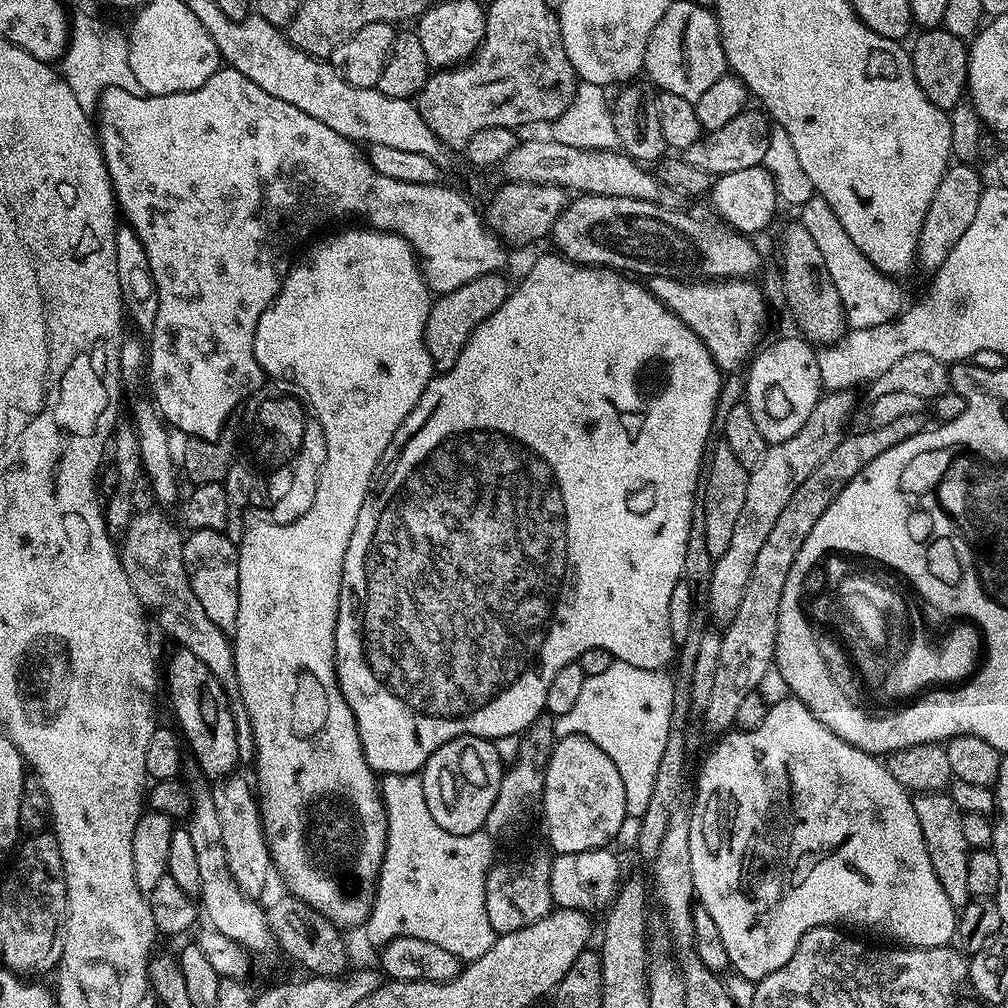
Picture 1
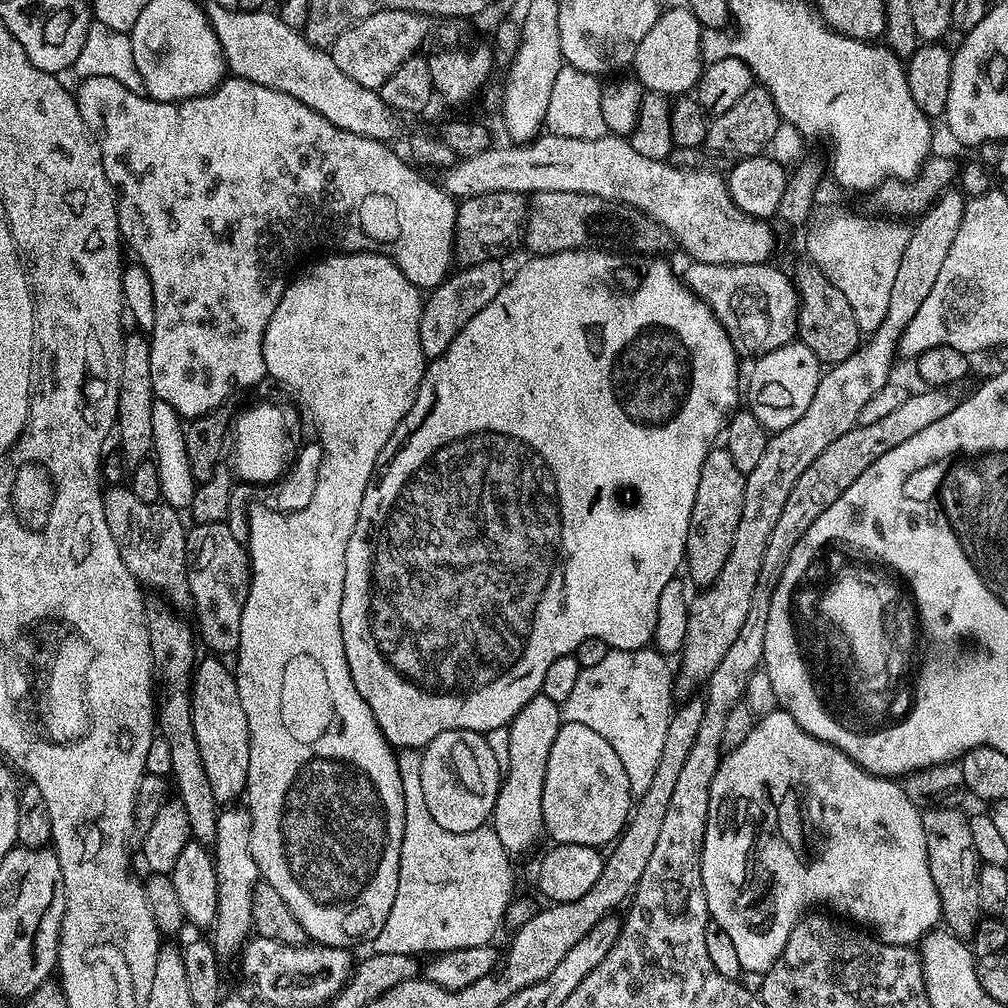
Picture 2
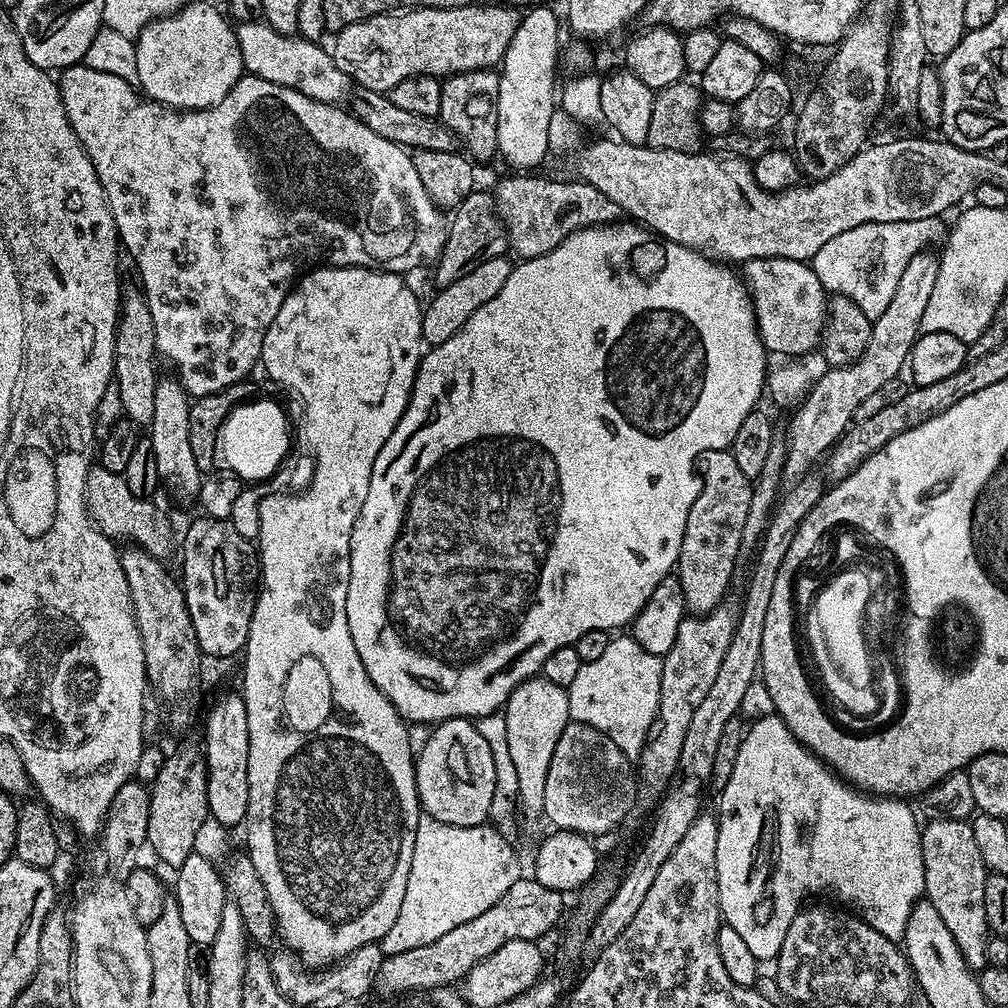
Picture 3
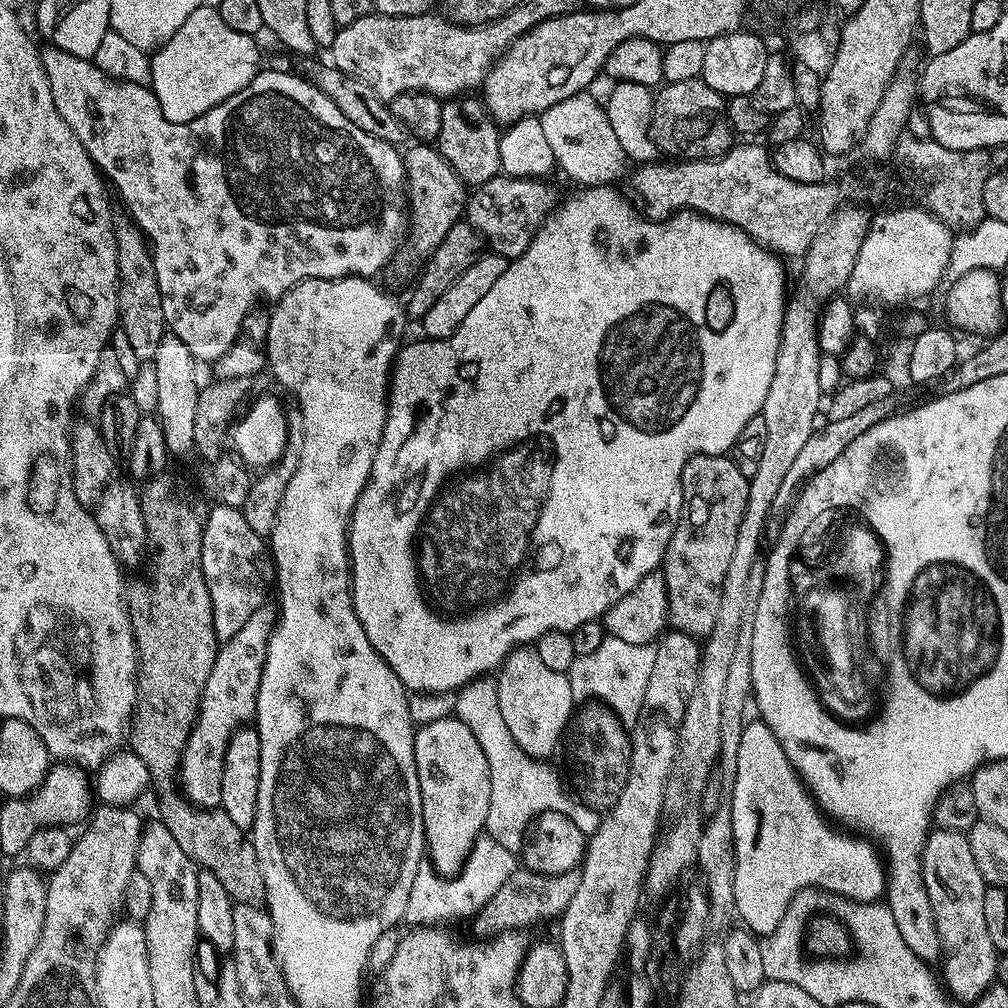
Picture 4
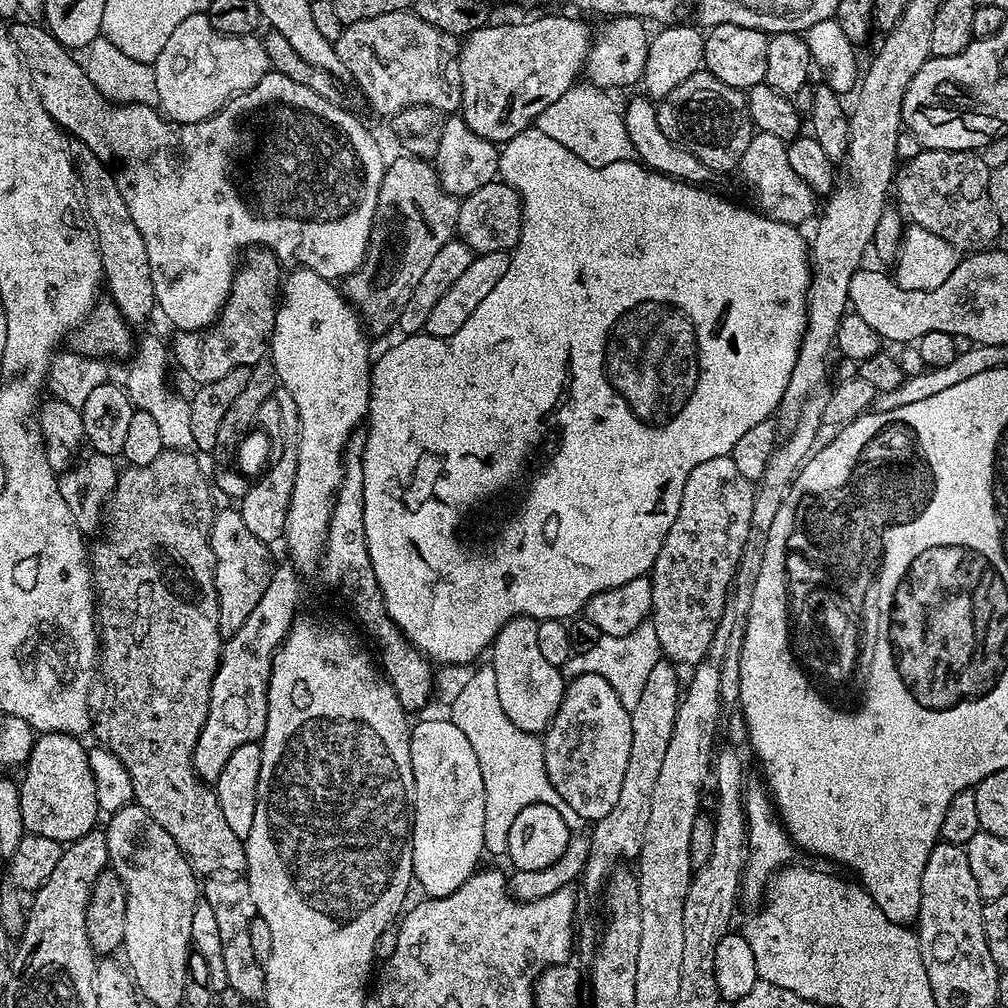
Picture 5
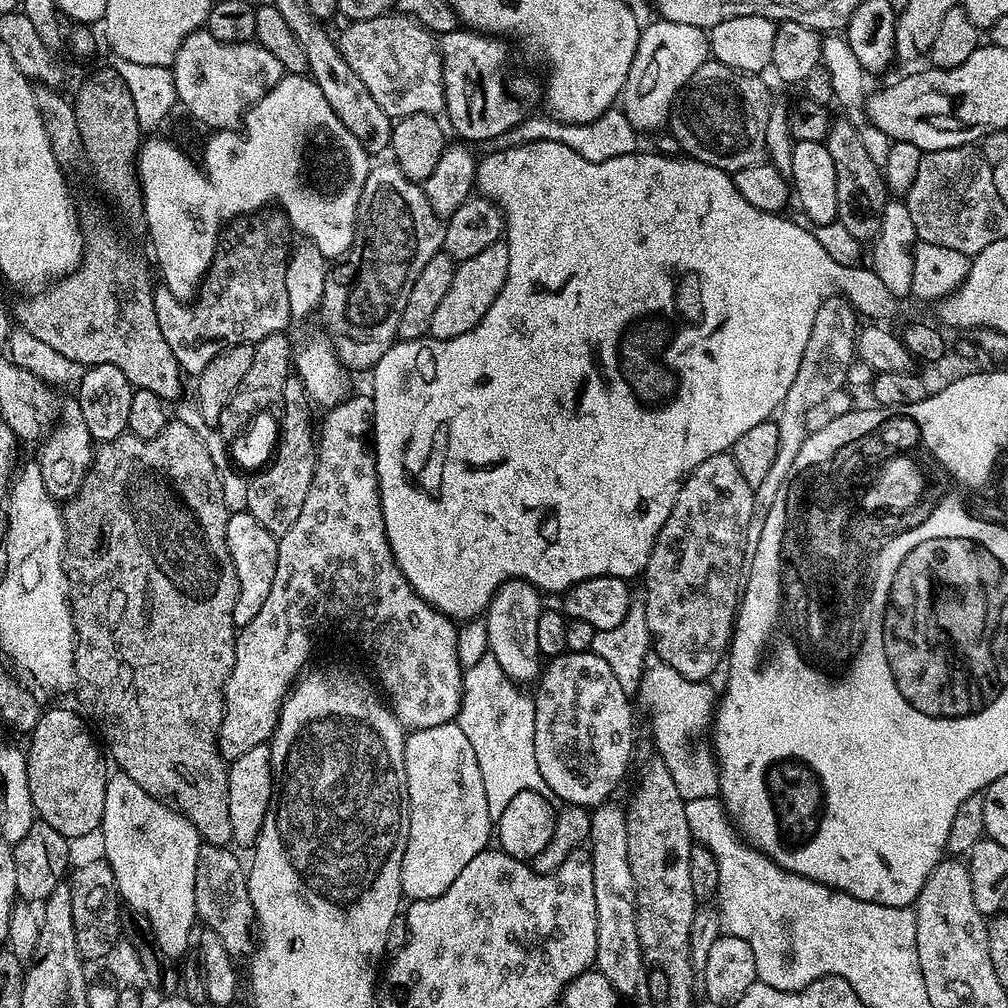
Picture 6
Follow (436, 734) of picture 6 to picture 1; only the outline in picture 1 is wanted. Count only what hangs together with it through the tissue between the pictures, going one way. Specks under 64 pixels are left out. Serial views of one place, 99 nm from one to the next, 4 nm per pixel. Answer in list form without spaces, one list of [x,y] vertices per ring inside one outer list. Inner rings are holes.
[[[455,736],[450,742],[436,748],[422,769],[422,790],[426,794],[426,806],[430,806],[430,818],[434,818],[434,822],[438,822],[438,826],[450,834],[465,836],[481,831],[490,814],[490,806],[494,806],[494,798],[498,798],[498,786],[505,771],[493,741],[485,740],[483,736]]]

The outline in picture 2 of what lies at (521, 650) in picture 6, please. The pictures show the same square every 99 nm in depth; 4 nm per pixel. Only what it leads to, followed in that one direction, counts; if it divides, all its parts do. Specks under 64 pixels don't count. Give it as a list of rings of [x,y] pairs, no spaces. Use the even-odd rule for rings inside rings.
[[[543,694],[530,698],[526,706],[508,725],[510,738],[510,766],[500,781],[500,793],[492,811],[490,827],[498,834],[498,842],[513,858],[524,856],[536,848],[546,833],[542,814],[542,790],[546,779],[547,759],[554,738],[561,726],[560,705],[550,702]]]

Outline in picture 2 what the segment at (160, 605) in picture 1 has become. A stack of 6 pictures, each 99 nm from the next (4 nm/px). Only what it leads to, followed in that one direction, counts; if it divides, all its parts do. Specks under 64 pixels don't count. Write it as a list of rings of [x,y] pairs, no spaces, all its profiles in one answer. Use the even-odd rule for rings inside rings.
[[[128,486],[109,487],[103,497],[106,526],[110,526],[110,534],[114,534],[114,546],[118,546],[122,562],[126,562],[126,570],[130,570],[130,574],[134,574],[136,581],[145,589],[153,588],[156,594],[162,594],[173,609],[184,614],[191,613],[193,606],[188,585],[188,533],[186,524],[180,521],[181,513],[163,502],[143,504],[134,498]]]

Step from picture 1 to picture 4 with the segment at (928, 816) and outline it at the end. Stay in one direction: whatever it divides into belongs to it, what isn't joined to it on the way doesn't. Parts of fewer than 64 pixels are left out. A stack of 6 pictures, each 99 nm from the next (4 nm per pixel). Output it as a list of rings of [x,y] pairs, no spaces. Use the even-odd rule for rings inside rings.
[[[941,828],[929,831],[920,863],[926,894],[930,894],[936,934],[940,939],[938,965],[944,975],[943,987],[947,995],[956,1000],[977,1000],[996,980],[998,953],[986,931],[986,918],[982,915],[986,885],[982,874],[978,874],[978,866],[974,866],[967,835]]]

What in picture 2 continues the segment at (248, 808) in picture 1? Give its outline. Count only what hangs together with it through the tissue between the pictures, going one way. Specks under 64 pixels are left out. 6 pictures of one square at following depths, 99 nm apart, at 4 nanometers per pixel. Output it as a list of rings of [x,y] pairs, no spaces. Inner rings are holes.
[[[224,806],[218,811],[218,834],[214,845],[214,861],[216,864],[216,881],[218,882],[218,910],[216,922],[210,929],[210,943],[216,947],[216,953],[221,958],[235,957],[240,949],[248,943],[253,935],[252,902],[256,885],[261,883],[260,871],[254,862],[254,854],[250,850],[250,814],[244,806]]]

